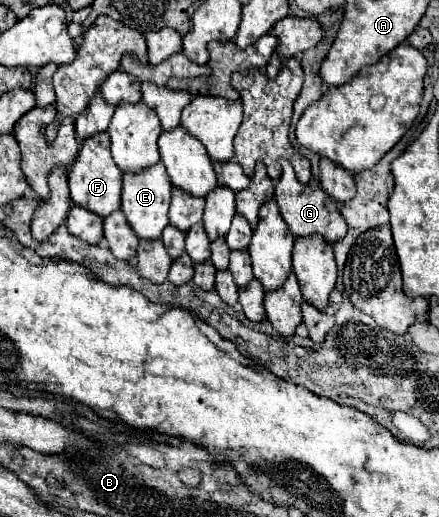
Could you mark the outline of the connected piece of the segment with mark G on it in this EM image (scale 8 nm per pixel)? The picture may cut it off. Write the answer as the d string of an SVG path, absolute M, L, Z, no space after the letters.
M282 160L282 176L276 184L274 198L278 202L278 208L280 208L284 222L288 224L288 228L294 236L320 234L328 244L334 244L334 242L342 240L342 236L346 236L348 228L346 228L346 222L344 222L338 206L334 204L334 200L330 200L330 196L326 196L320 186L316 186L316 188L302 186L296 180L296 174L294 174L292 164L288 160Z

